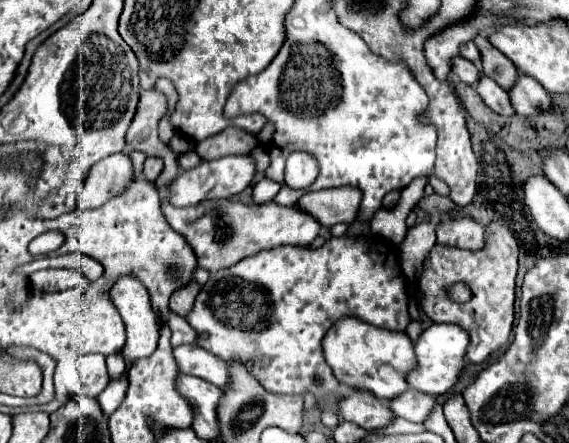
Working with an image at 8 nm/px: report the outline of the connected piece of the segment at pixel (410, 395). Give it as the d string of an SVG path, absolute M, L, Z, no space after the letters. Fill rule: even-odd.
M409 388L407 392L403 392L403 396L395 396L395 400L389 400L387 404L391 406L391 412L395 416L421 424L433 410L435 396L427 396L423 392Z

